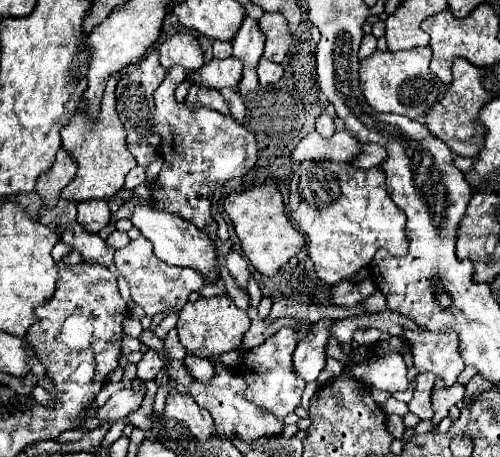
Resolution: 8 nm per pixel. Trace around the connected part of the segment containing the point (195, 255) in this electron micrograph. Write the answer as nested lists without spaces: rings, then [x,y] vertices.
[[[135,206],[131,220],[133,220],[133,226],[139,228],[139,232],[147,240],[151,240],[153,252],[155,252],[155,256],[159,260],[163,260],[165,264],[171,264],[171,266],[195,268],[203,276],[203,280],[209,282],[209,284],[219,280],[219,272],[217,272],[217,246],[205,232],[195,228],[191,222],[187,222],[183,218],[177,218],[173,214],[167,214],[167,212],[153,210],[151,206]]]

